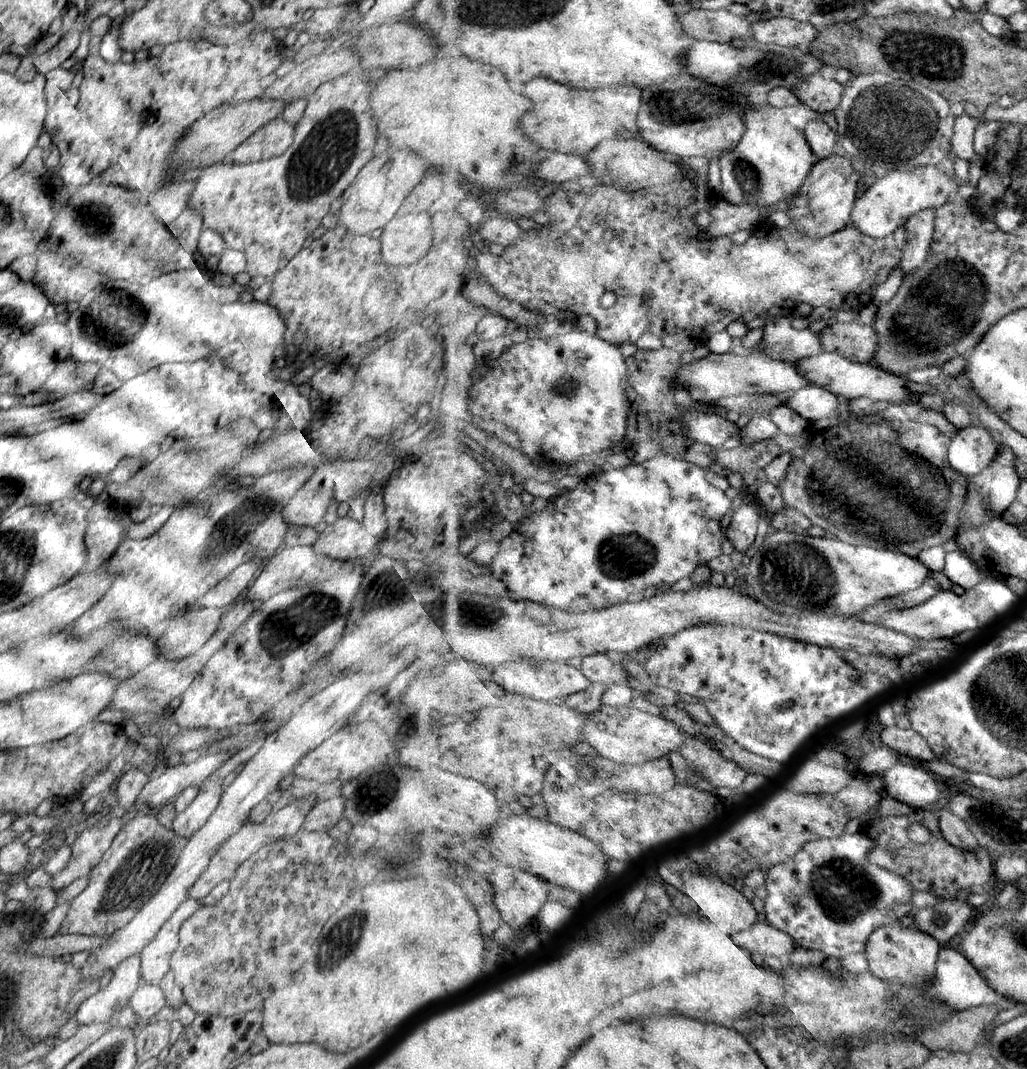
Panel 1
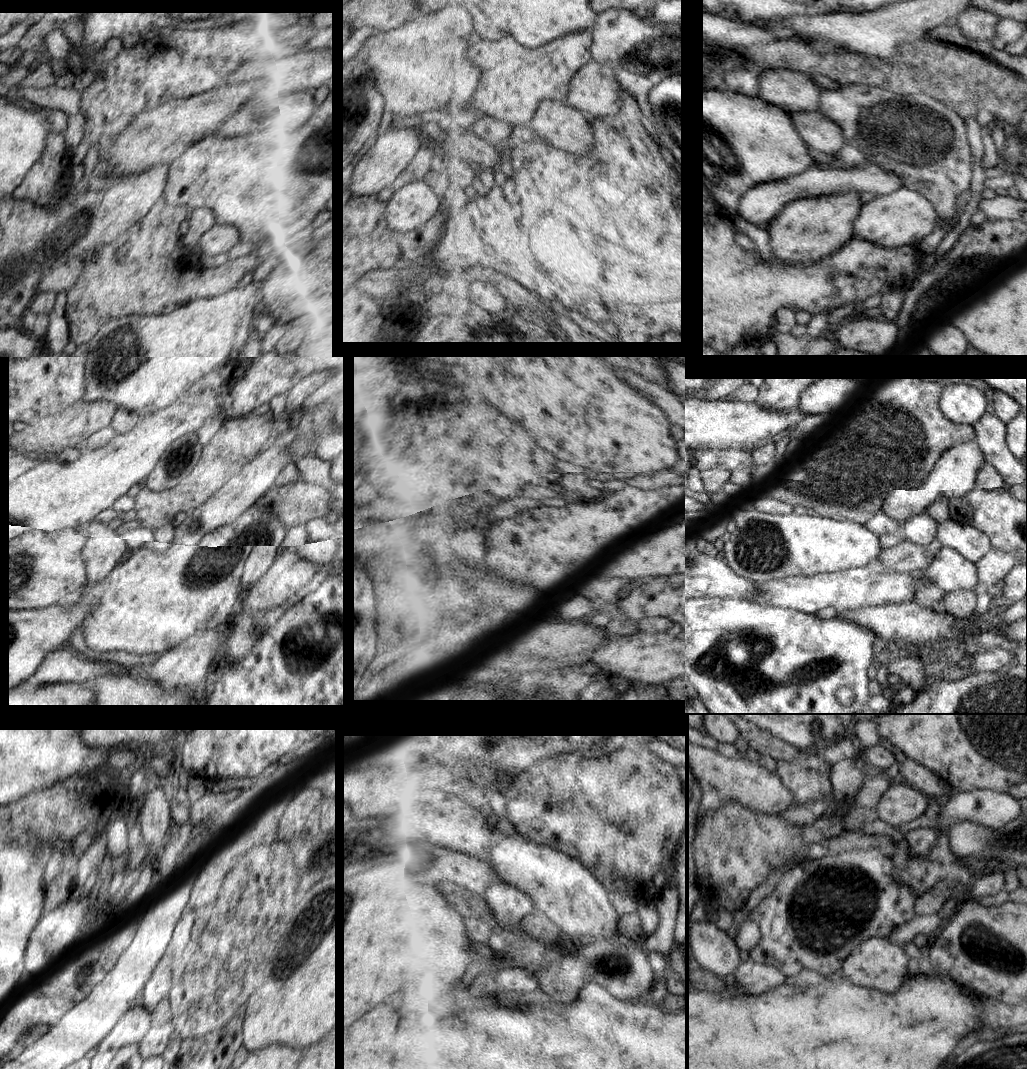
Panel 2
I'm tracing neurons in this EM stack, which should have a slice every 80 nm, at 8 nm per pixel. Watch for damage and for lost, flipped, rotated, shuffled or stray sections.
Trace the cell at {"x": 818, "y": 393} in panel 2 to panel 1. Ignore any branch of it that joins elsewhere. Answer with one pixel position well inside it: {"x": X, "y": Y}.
{"x": 830, "y": 371}

